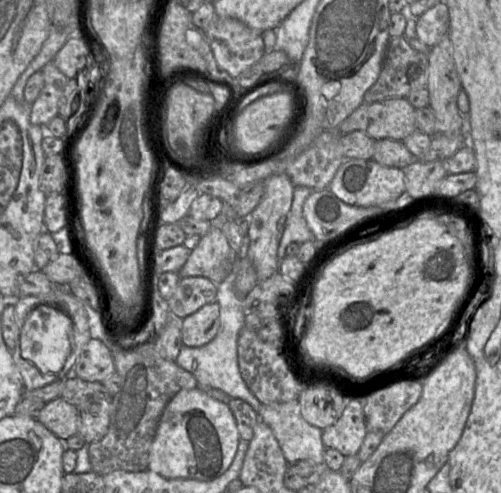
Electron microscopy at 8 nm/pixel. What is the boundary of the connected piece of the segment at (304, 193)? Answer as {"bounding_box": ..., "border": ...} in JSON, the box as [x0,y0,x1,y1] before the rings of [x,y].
{"bounding_box":[277,187,316,263],"border":[[[294,187],[292,205],[277,250],[279,263],[286,256],[286,248],[291,242],[302,244],[316,240],[303,215],[304,202],[312,192],[313,190],[309,187]]]}

